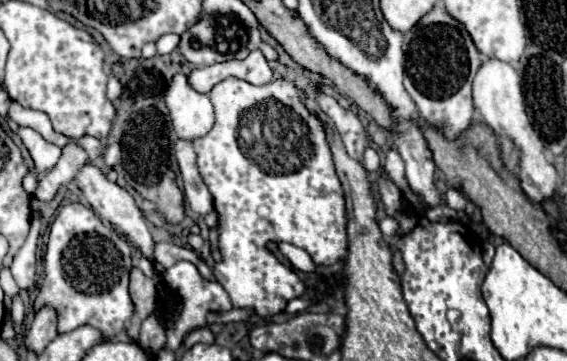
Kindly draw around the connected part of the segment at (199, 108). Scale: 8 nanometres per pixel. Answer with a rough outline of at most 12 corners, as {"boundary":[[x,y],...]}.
{"boundary":[[177,74],[165,92],[175,134],[193,142],[215,124],[209,96]]}

